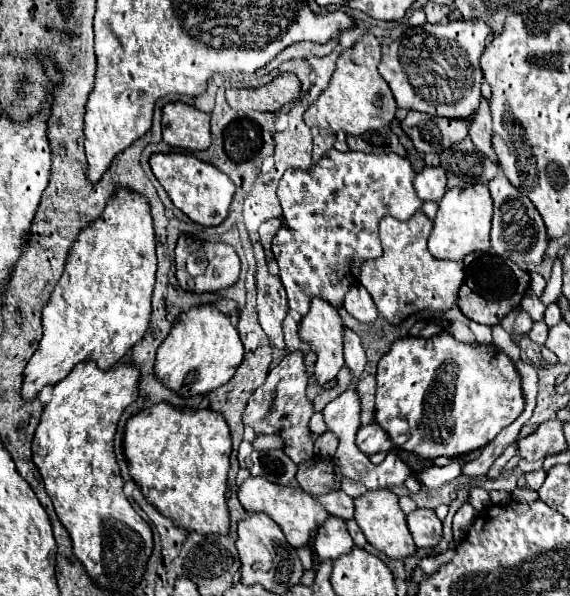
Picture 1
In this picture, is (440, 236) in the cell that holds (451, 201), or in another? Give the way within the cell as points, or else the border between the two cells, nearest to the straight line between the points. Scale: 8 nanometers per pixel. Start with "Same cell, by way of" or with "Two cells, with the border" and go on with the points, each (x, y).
Same cell, by way of (447, 219)

